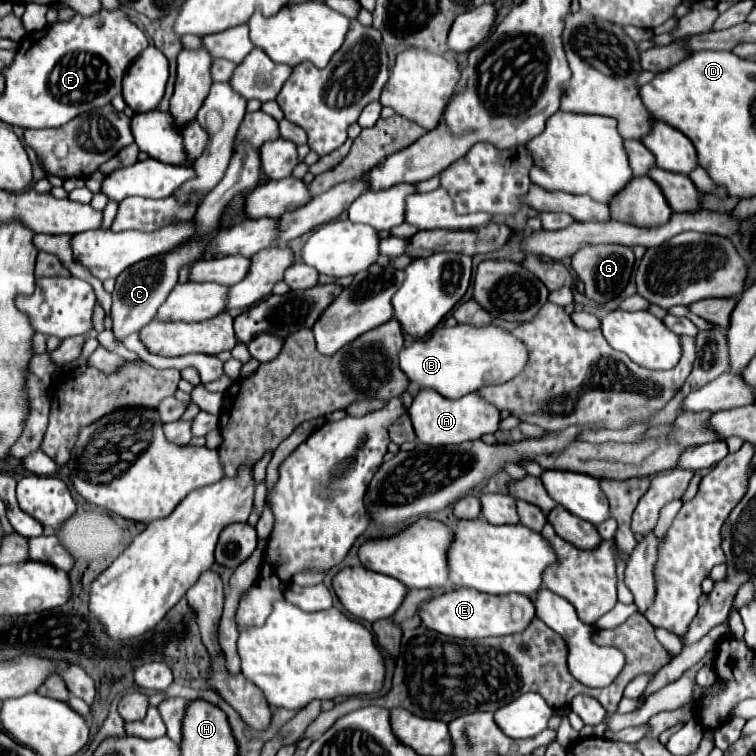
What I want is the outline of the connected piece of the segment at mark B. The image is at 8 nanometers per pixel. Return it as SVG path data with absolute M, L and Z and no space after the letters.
M436 327L428 337L414 339L398 353L400 369L410 383L422 389L434 389L446 399L460 399L484 385L500 385L516 377L526 361L528 351L524 343L514 339L506 329L488 327Z

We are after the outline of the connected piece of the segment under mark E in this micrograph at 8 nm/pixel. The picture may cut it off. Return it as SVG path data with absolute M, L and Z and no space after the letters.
M454 589L434 597L420 609L422 623L438 633L458 639L482 639L482 637L504 637L520 633L536 617L536 607L530 597L524 595L486 595L476 589Z

